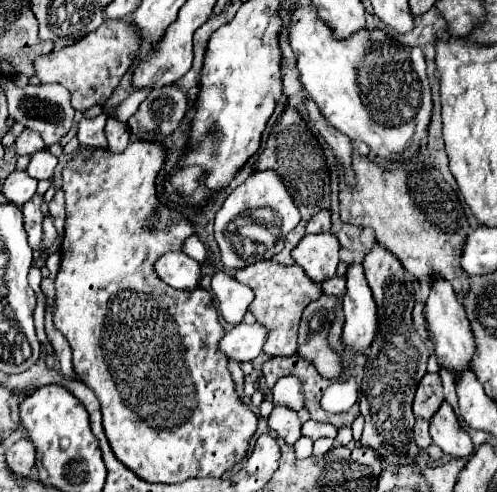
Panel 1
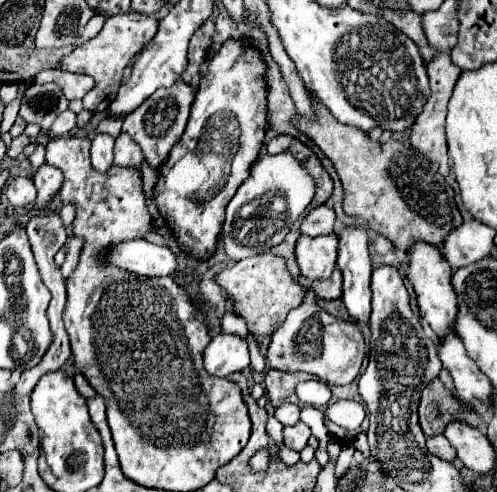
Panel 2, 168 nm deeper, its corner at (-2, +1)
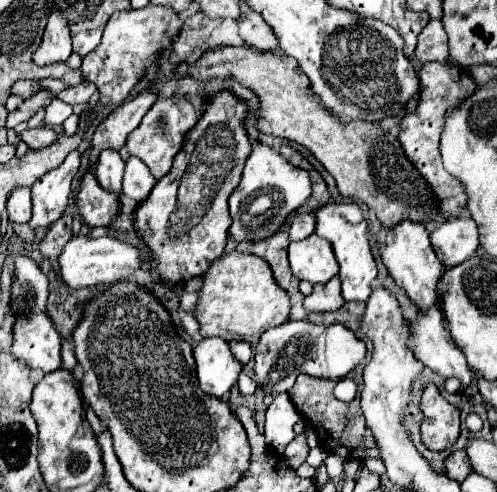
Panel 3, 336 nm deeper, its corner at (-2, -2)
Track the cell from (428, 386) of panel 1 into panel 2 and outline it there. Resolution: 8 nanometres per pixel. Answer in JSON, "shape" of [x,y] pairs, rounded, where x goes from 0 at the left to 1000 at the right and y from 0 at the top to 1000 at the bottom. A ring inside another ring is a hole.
{"shape":[[[875,768],[851,793],[843,821],[843,862],[855,886],[875,886],[887,882],[907,854],[928,854],[944,866],[968,862],[968,850],[956,837],[932,837],[911,801],[891,785],[883,768]]]}

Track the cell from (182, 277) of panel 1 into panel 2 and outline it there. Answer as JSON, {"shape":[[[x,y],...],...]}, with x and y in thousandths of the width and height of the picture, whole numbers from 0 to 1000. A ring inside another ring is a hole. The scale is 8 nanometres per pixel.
{"shape":[[[260,488],[231,496],[215,516],[219,537],[288,561],[348,561],[356,520],[336,500],[312,500],[296,488]]]}

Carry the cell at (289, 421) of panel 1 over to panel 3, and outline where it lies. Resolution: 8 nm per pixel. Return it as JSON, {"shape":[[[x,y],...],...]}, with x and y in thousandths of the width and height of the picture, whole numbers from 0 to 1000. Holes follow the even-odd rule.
{"shape":[[[598,884],[573,913],[573,937],[586,953],[598,953],[606,941],[614,941],[618,921],[622,921],[622,904],[614,884]]]}

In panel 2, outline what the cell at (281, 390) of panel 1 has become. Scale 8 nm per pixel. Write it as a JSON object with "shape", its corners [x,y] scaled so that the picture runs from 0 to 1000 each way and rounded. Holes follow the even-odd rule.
{"shape":[[[565,821],[557,833],[553,833],[553,850],[565,858],[565,862],[577,862],[577,866],[586,866],[586,862],[598,862],[602,858],[602,837],[606,837],[606,829],[598,825],[598,821]]]}

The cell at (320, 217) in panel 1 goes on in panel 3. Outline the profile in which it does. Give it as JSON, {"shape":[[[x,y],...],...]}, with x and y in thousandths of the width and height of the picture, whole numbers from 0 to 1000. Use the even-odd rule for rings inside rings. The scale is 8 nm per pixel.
{"shape":[[[598,433],[581,461],[581,490],[606,490],[634,474],[634,441],[626,433]]]}

